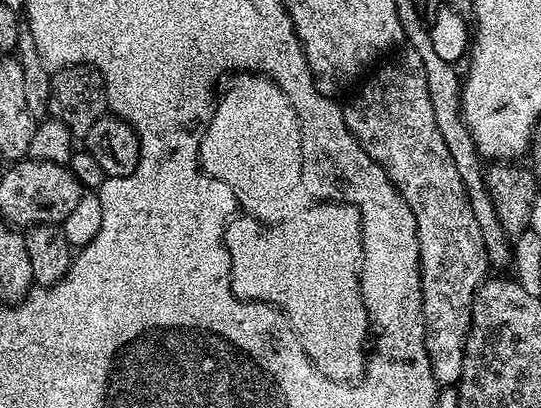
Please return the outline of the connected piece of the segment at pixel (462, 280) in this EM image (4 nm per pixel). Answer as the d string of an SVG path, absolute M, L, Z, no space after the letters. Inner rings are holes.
M409 47L404 48L404 53L398 53L387 59L392 61L384 60L366 78L368 81L364 80L350 94L352 97L348 99L347 105L345 101L342 106L343 118L357 143L361 143L361 147L369 155L369 159L376 161L387 172L405 203L409 203L409 211L413 211L413 219L417 221L423 326L427 332L427 350L431 356L436 381L443 387L455 387L463 374L463 362L469 357L471 304L475 292L489 273L487 252L481 243L481 227L477 227L477 219L473 219L473 211L469 207L467 188L461 183L461 175L457 175L453 155L449 155L449 147L445 147L441 131L437 131L437 123L433 119L433 103L429 103L429 83L425 83L425 67L421 67L421 55L417 55L417 51Z

